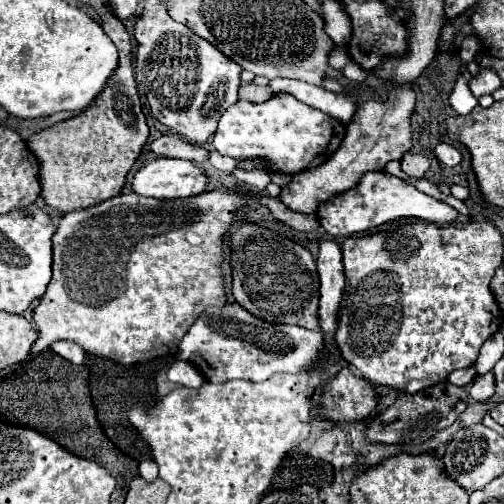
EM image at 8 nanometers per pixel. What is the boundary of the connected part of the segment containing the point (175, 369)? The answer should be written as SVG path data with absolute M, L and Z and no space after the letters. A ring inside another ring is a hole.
M173 360L167 376L173 384L187 386L187 388L199 388L205 382L205 376L197 370L197 366L187 360Z

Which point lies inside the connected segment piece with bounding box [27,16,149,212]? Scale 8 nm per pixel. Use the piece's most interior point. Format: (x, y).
(83, 160)

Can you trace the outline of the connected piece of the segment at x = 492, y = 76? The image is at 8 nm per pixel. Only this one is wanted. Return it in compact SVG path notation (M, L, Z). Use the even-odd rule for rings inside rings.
M479 68L477 76L473 76L469 80L469 88L475 98L481 98L485 94L493 94L499 86L503 86L503 82L491 68Z

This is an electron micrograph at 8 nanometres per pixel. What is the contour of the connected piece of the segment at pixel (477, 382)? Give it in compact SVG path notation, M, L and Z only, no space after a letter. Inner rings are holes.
M487 372L487 374L479 374L475 376L473 384L471 384L471 390L469 390L471 398L473 400L489 400L493 394L495 394L495 382L493 382L493 372Z

